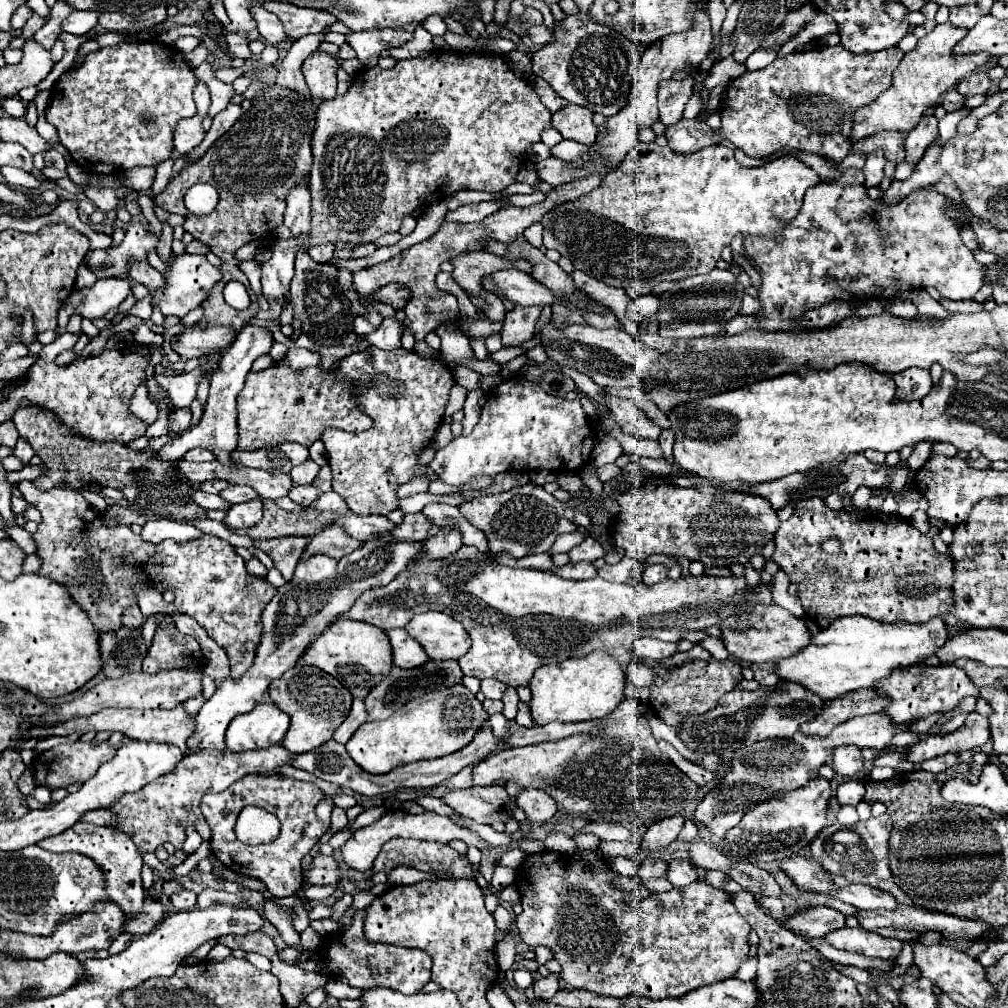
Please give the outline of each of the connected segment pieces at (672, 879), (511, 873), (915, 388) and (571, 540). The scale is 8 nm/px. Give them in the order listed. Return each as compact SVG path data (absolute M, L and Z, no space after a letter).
M675 859L669 863L669 873L667 873L667 879L673 887L685 887L693 881L699 879L699 873L697 873L697 867L687 861L687 859Z
M496 866L491 880L492 891L501 891L515 880L516 869L506 866Z
M905 369L901 373L893 375L893 381L897 385L897 399L899 401L913 401L913 399L923 399L931 387L931 375L925 369Z
M575 531L575 533L567 533L567 535L561 535L561 537L557 537L557 541L553 543L549 555L555 555L555 553L567 553L569 549L577 547L577 543L581 543L583 539L585 539L585 535L579 533L579 531Z

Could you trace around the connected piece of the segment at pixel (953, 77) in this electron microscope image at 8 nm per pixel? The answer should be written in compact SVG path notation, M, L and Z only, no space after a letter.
M943 23L937 25L929 35L925 35L923 39L917 41L917 47L909 53L905 53L905 57L901 59L899 67L893 71L893 81L891 87L881 93L871 105L865 105L861 109L855 111L853 115L853 137L849 139L851 143L863 141L879 131L905 131L909 133L917 121L927 113L927 109L935 107L935 103L939 101L939 97L949 91L955 89L959 85L959 81L963 81L965 77L969 77L973 73L973 69L983 67L991 57L985 53L979 55L951 55L951 49L955 43L961 41L961 37L965 37L965 29L953 27L951 23Z

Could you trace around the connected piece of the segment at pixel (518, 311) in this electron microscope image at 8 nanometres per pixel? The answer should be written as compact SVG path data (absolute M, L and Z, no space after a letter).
M515 307L511 313L507 313L501 331L503 347L519 347L521 343L527 343L533 337L539 313L541 307Z

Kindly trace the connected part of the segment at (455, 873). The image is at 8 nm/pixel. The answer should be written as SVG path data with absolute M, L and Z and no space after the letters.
M391 839L383 845L383 849L377 855L377 861L373 863L373 873L377 871L385 871L389 873L393 867L397 865L409 865L413 869L425 871L425 873L441 873L445 875L445 879L475 879L475 875L471 875L471 865L467 855L459 855L451 845L441 845L435 841L419 841L419 839Z

